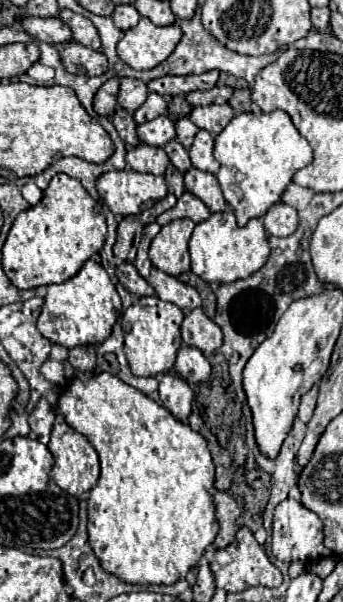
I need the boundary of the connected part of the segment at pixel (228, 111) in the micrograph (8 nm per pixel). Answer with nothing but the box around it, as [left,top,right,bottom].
[188,103,234,135]

